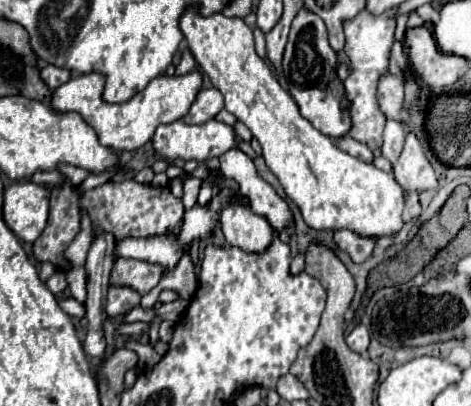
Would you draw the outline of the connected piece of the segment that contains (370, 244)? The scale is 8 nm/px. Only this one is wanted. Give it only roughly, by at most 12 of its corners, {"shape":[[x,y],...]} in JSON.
{"shape":[[349,229],[335,231],[339,249],[355,263],[367,261],[377,237],[359,237]]}

